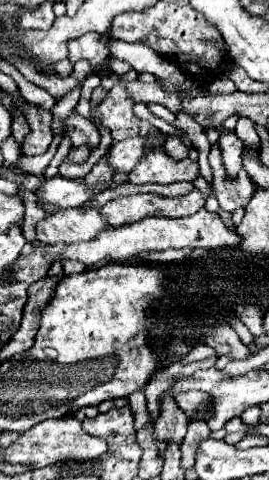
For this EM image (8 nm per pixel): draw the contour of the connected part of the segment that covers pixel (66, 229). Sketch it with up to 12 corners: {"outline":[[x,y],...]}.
{"outline":[[66,208],[36,224],[44,244],[92,240],[110,224],[98,210]]}

